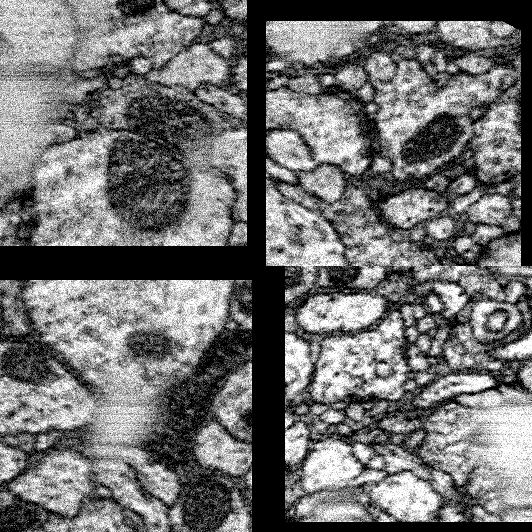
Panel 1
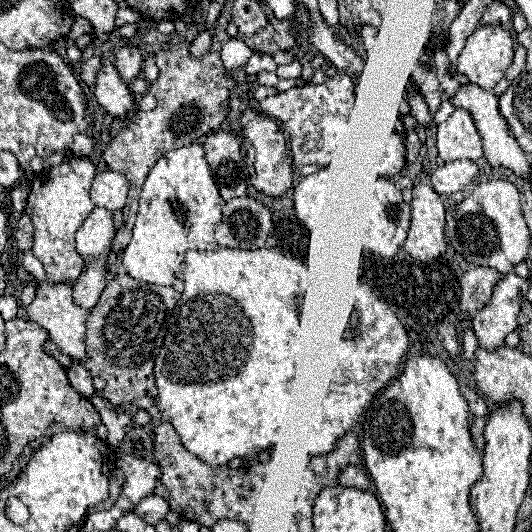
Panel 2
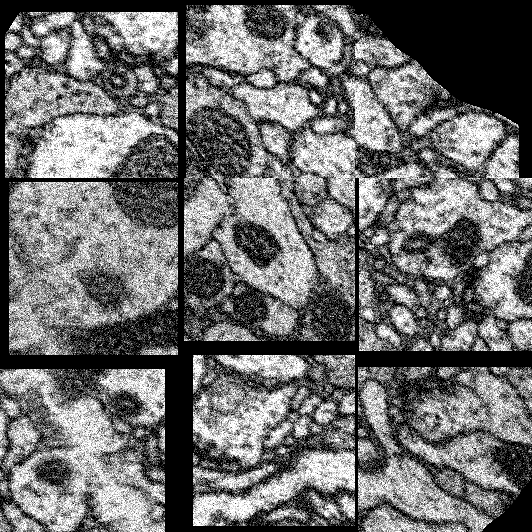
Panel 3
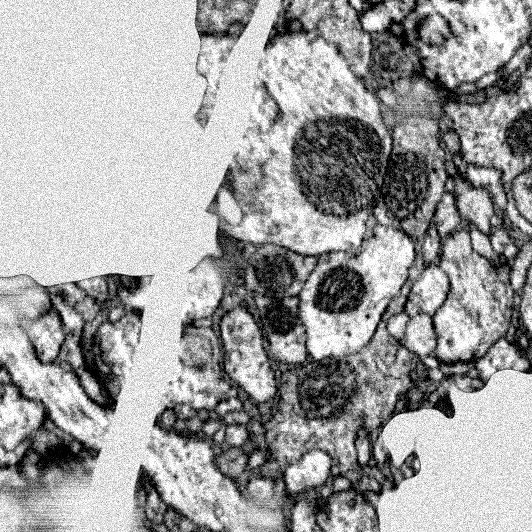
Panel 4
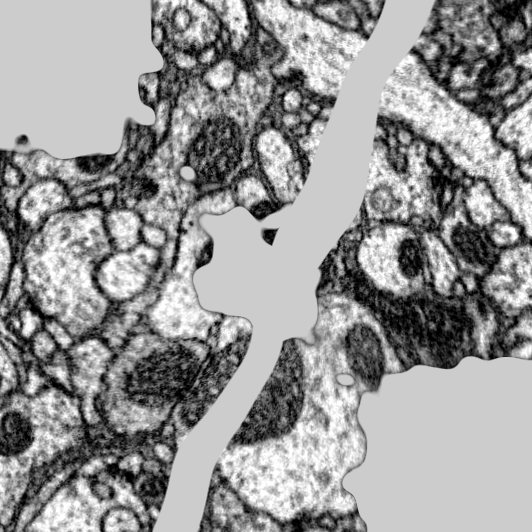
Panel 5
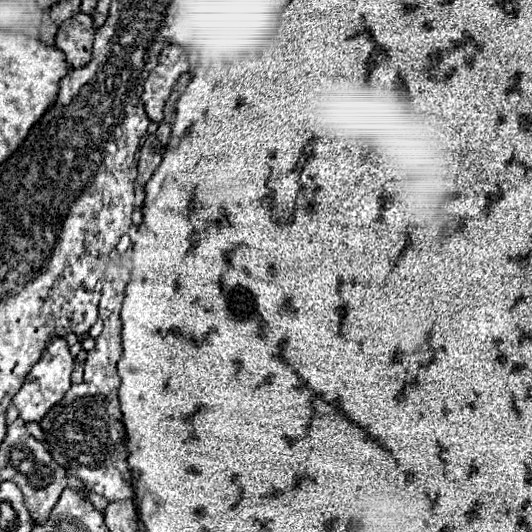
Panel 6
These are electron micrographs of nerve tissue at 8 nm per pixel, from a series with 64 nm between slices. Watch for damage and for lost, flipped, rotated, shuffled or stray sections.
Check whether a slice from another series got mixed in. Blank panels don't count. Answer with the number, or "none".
6

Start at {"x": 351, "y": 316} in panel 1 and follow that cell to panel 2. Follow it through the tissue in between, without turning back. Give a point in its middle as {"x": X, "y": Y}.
{"x": 271, "y": 171}

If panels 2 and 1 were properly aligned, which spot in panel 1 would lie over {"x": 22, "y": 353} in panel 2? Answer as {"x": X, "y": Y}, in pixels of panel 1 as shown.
{"x": 159, "y": 24}

